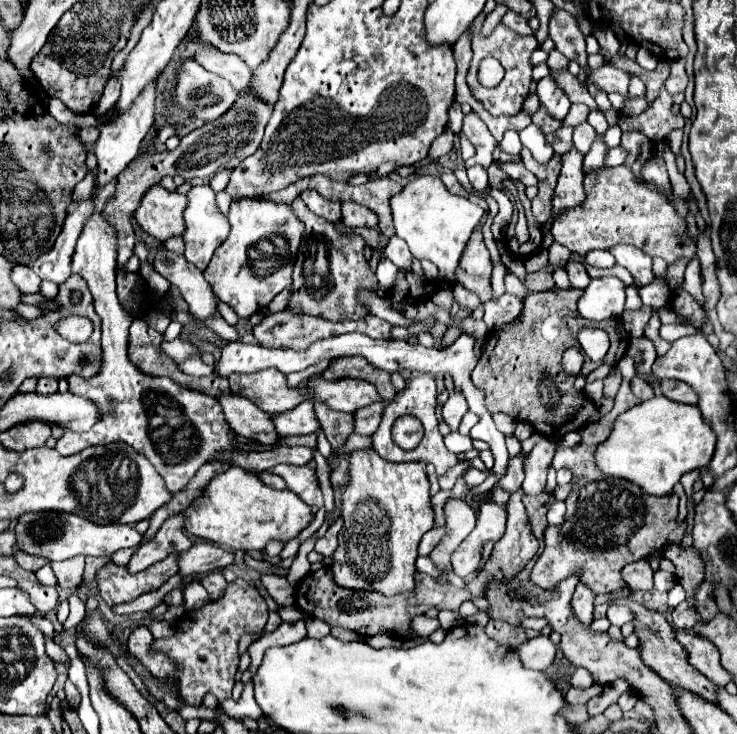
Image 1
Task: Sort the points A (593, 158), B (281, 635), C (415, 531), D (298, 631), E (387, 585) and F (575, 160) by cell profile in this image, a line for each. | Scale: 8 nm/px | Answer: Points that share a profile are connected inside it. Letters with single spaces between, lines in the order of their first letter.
A
B D
C E
F

